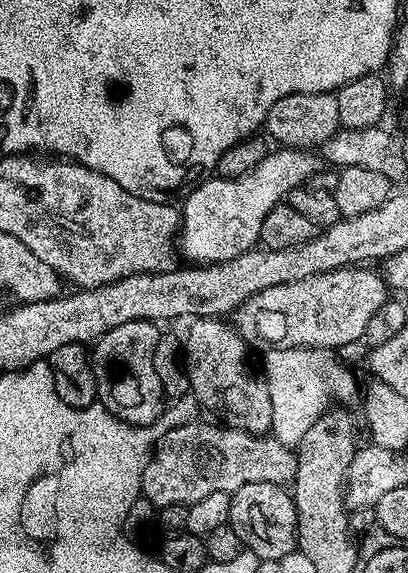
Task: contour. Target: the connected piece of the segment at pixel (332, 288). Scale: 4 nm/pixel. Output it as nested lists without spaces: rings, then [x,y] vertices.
[[[351,266],[348,268],[337,268],[331,272],[324,274],[316,274],[304,278],[300,282],[288,282],[280,286],[268,286],[268,290],[260,290],[258,294],[252,294],[252,298],[248,298],[241,306],[234,309],[232,313],[232,327],[245,338],[246,343],[251,346],[257,344],[266,344],[267,349],[271,348],[325,348],[327,350],[339,350],[345,344],[354,344],[359,339],[360,341],[366,335],[366,327],[372,318],[372,314],[376,314],[376,310],[380,310],[380,306],[384,306],[384,302],[388,299],[388,285],[377,271],[369,272],[366,266]]]

